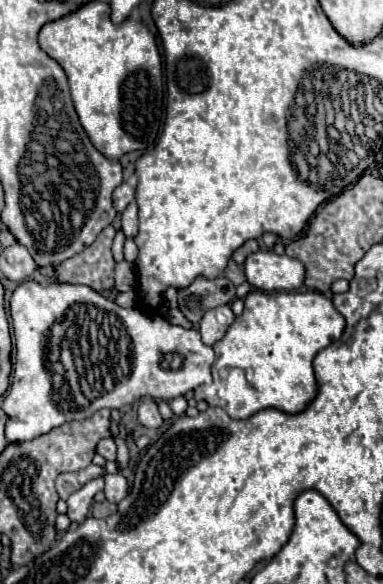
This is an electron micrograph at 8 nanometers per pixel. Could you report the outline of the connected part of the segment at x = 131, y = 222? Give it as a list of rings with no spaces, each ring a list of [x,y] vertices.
[[[131,203],[123,215],[121,215],[121,231],[125,233],[125,237],[135,237],[137,235],[137,227],[139,227],[139,221],[137,221],[137,205]]]

